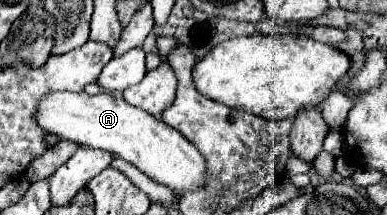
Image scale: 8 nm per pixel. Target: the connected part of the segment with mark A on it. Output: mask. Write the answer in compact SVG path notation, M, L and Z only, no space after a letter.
M53 92L45 94L35 108L35 122L45 134L71 140L87 148L101 148L125 158L149 178L169 186L181 194L205 184L205 160L187 140L163 120L149 116L145 110L127 104L119 94L85 94L85 92Z

